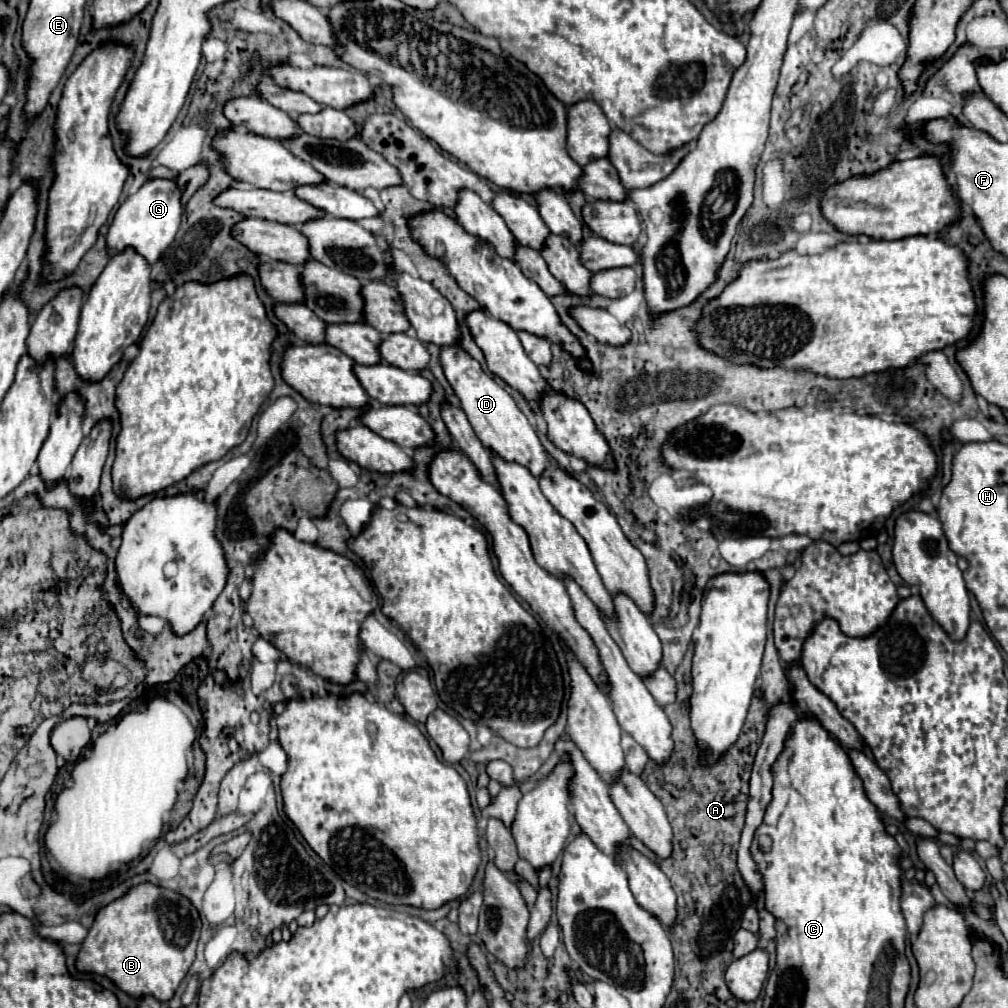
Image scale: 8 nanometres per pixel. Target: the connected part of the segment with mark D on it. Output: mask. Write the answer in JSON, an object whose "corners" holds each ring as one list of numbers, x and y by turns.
{"corners":[[443,347,441,363,443,363,443,371,445,371,451,387,455,389,457,397,461,399,463,411,465,411,471,427,475,429,475,435,485,445,485,449,489,449,493,455,501,457,503,461,511,461,511,463,519,463,519,465,527,467,539,479,543,475,543,469,547,469,547,465,551,465,551,457,547,455,535,429,529,425,527,417,519,411,519,407,515,405,511,395,505,389,501,389,481,369,481,365,473,357,469,357,461,347]]}

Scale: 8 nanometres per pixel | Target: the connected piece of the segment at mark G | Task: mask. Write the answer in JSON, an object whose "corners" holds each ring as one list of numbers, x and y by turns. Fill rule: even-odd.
{"corners":[[147,179,143,187,137,193,129,195,115,213,115,219,107,233,107,247,117,247,117,251,123,251,125,247,135,247,137,253,141,253,149,263,155,263,179,231,183,217,181,197,183,193,175,179]]}

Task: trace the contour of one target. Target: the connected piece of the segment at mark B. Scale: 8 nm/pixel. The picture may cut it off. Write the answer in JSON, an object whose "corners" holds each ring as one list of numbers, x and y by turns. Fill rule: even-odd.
{"corners":[[139,883,131,887,119,899,99,909,95,923,89,929,89,935,85,937,81,945,81,951,77,957,77,969,87,973,107,975,127,995,133,995,133,997,153,995,159,1001,169,1001,195,961,199,933,201,933,201,919,197,909,187,897,153,883]]}

